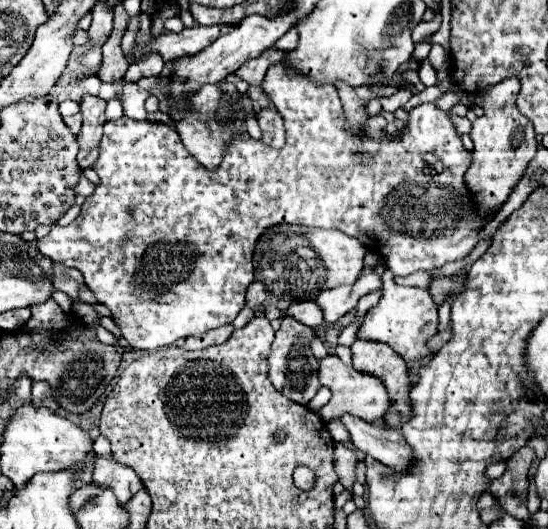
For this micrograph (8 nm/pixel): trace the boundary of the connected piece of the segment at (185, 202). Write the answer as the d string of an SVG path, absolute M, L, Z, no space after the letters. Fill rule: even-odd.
M277 63L277 65L268 69L261 87L270 96L276 109L285 119L287 143L285 143L283 149L273 149L273 147L269 147L261 141L251 139L247 133L239 133L239 135L235 135L235 141L231 145L227 145L221 167L215 169L215 171L209 171L203 165L199 165L197 159L185 149L185 145L181 143L181 139L179 139L179 135L175 133L173 127L169 127L165 123L157 123L157 121L135 121L135 119L129 119L129 117L123 115L115 121L105 123L99 159L93 167L95 173L101 177L101 185L95 189L95 193L91 197L85 199L85 203L81 205L81 213L73 223L69 223L67 227L53 225L49 235L37 241L37 249L45 257L49 257L49 259L53 259L53 261L57 261L65 267L75 267L83 273L87 287L95 293L95 297L101 305L111 309L113 319L121 323L123 337L129 341L129 345L135 351L155 351L159 347L167 347L167 345L175 343L177 339L185 339L189 335L203 335L203 333L207 333L215 327L233 323L237 313L245 307L245 291L247 291L249 283L253 281L255 243L273 225L289 223L289 225L303 225L303 227L315 227L315 229L339 229L339 231L363 241L365 247L373 249L385 261L387 269L393 271L393 275L411 275L415 271L431 271L431 269L443 267L445 263L461 261L463 257L467 257L471 253L471 249L479 241L481 217L475 211L475 205L471 201L471 195L469 195L469 191L465 187L465 179L463 179L463 175L465 175L465 171L472 161L472 152L463 149L461 137L457 135L457 131L455 131L455 127L449 119L451 113L439 111L433 103L425 103L425 105L419 105L419 107L409 111L407 125L405 125L405 129L401 131L399 137L395 137L395 139L391 139L391 137L369 139L367 135L351 135L349 131L343 129L345 113L343 113L343 107L341 107L341 101L339 101L335 87L313 85L311 81L307 81L307 77L297 75L291 69L285 69L281 63ZM427 153L441 159L439 161L443 165L441 171L429 169L429 163L425 163L425 159L423 159Z

